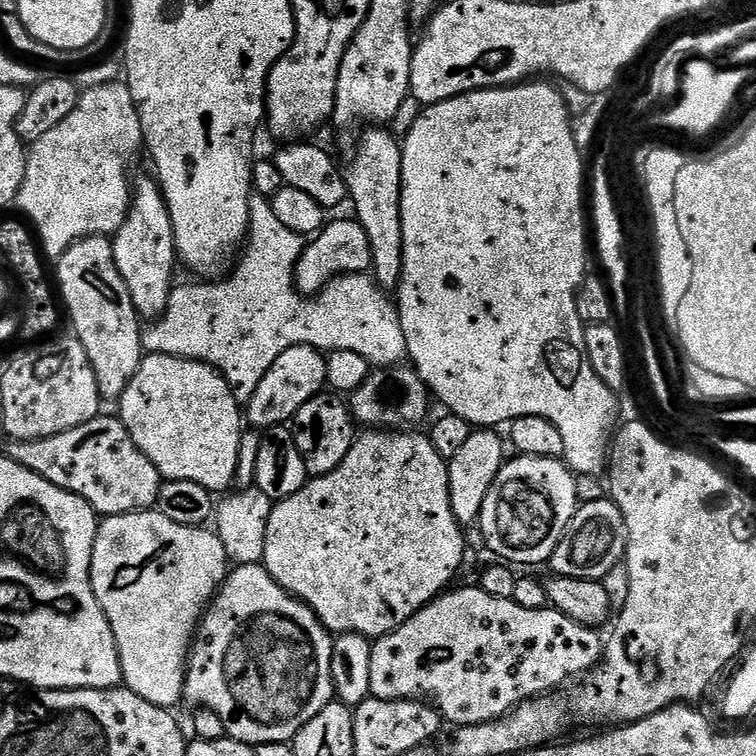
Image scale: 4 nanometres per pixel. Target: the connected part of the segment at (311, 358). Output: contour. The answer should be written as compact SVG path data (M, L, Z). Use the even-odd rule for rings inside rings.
M301 342L298 346L290 346L266 370L266 378L258 382L258 390L248 399L246 405L246 424L252 430L267 430L287 425L310 402L310 398L321 395L325 391L327 355L321 352L315 343Z

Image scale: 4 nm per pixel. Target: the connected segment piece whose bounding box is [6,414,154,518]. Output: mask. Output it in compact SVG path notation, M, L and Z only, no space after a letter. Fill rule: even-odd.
M101 414L74 430L41 440L18 440L9 443L6 455L34 474L54 482L62 490L78 494L101 517L143 512L154 504L154 469L130 438L124 423L115 415Z

